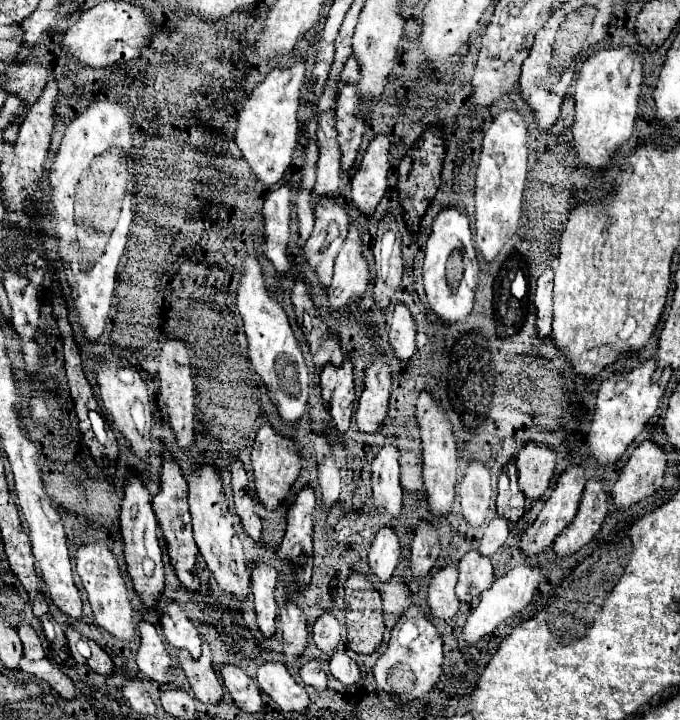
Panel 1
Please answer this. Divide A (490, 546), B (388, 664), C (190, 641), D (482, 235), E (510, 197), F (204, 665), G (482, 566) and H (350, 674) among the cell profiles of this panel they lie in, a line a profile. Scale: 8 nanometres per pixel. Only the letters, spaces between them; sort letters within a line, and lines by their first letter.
A
B
C
D E
F
G
H

